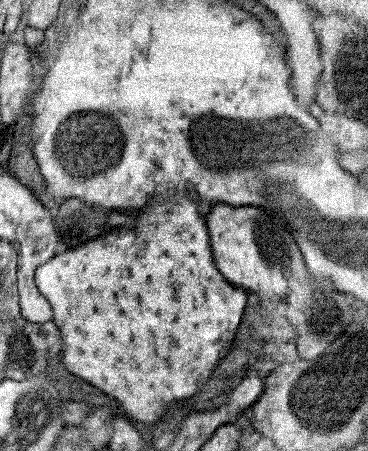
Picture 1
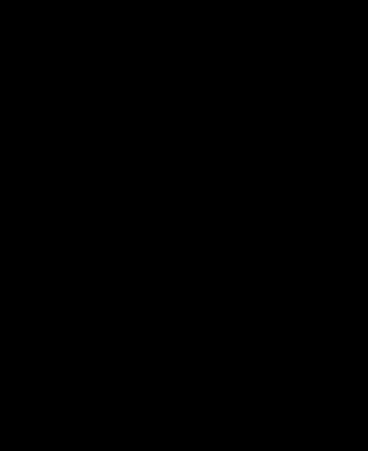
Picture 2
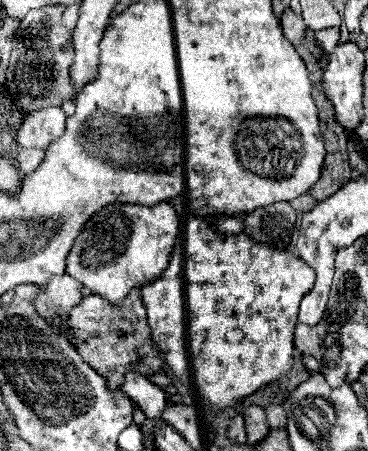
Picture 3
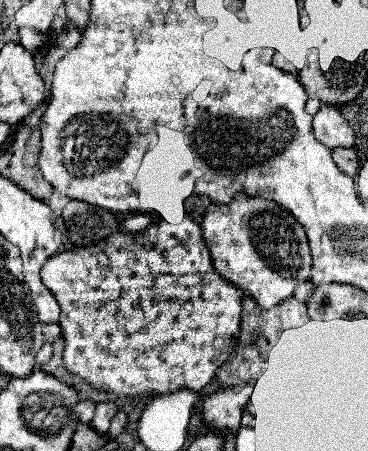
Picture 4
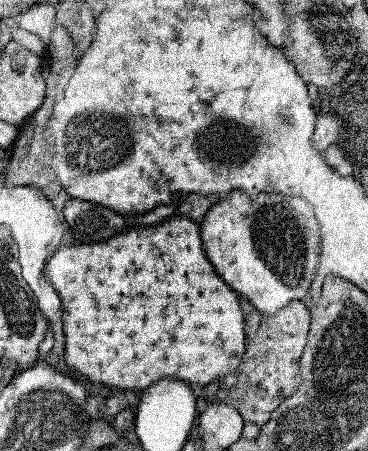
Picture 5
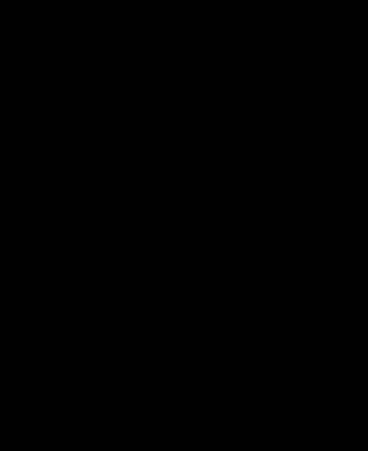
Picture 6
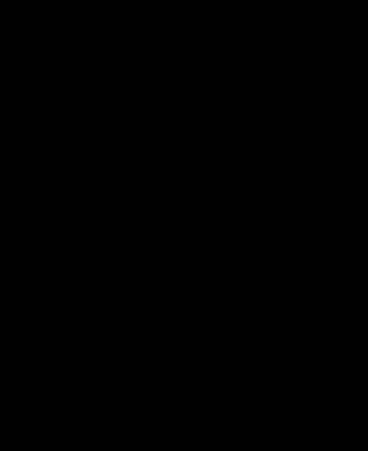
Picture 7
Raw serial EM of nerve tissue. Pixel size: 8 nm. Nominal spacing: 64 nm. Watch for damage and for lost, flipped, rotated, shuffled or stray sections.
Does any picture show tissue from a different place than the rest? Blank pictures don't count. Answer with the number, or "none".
none

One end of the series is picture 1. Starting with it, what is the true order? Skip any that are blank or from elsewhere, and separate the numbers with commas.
1, 3, 4, 5

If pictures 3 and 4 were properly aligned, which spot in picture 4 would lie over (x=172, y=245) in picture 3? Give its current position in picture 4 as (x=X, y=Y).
(x=210, y=247)

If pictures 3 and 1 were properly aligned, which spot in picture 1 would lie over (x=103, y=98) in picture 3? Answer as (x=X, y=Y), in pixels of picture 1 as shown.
(x=278, y=100)

